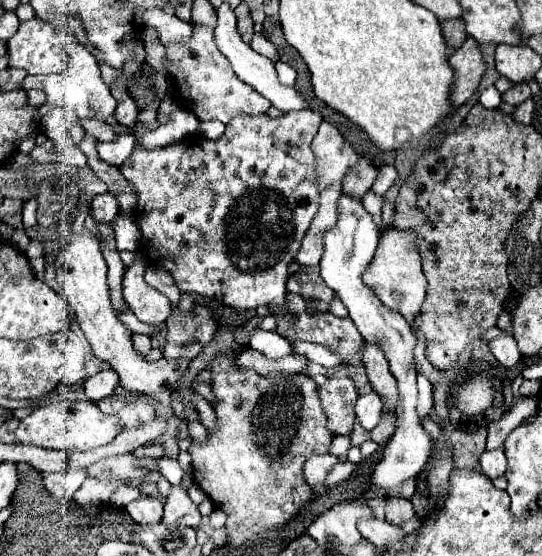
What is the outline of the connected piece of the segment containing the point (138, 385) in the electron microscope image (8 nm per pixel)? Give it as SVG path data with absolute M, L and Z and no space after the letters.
M81 228L81 232L69 230L65 234L65 240L67 244L61 256L55 260L57 280L63 284L67 292L67 302L75 310L77 322L87 342L91 344L95 356L111 364L111 368L119 374L123 390L131 394L153 396L157 402L169 406L173 402L173 388L183 384L185 368L179 368L175 362L167 362L165 358L157 360L157 364L149 364L143 356L135 352L131 342L131 330L123 326L123 322L117 318L111 306L109 286L107 286L107 264L99 250L97 238L87 228Z

